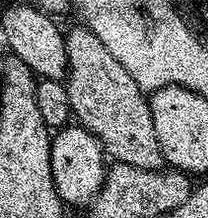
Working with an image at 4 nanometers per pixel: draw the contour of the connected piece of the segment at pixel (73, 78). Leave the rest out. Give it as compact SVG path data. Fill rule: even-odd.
M77 25L64 35L68 73L66 86L70 93L70 109L75 122L84 127L99 141L109 160L134 165L138 169L163 171L166 164L162 145L158 145L158 133L154 133L154 117L149 96L130 77L130 73L94 37L89 27Z

